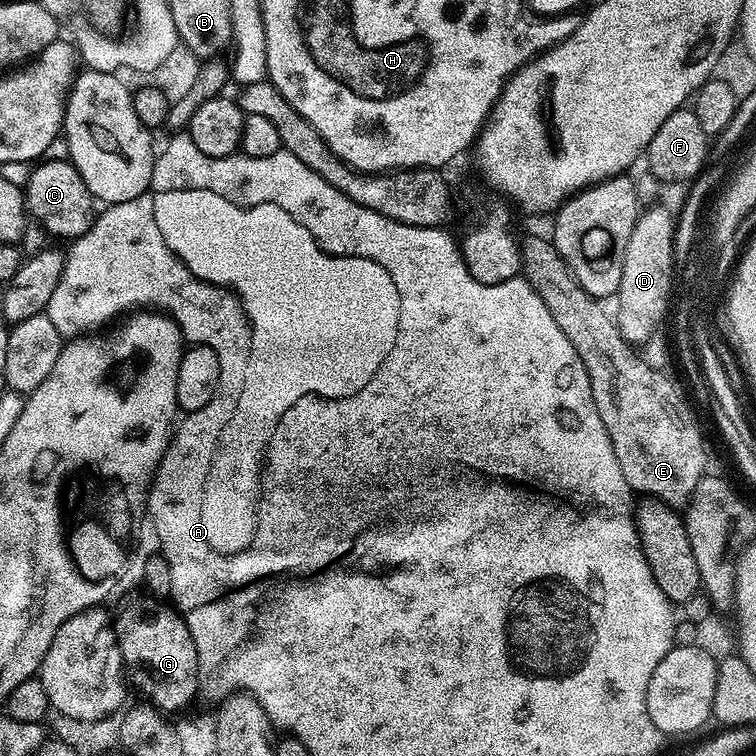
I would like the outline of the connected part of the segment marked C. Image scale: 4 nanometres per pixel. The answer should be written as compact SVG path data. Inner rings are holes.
M41 159L29 171L28 180L22 187L22 191L27 215L37 225L40 225L49 237L75 238L91 228L94 219L94 211L92 212L94 198L86 186L86 182L82 182L82 174L78 174L78 170L73 166L71 160Z

